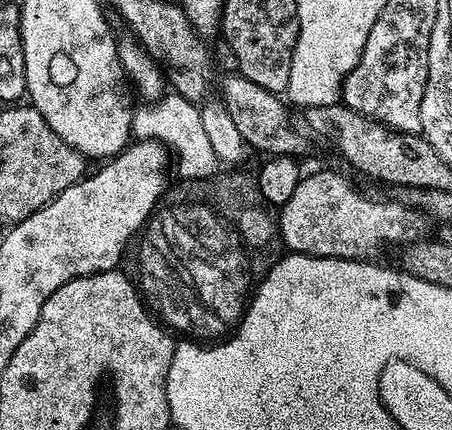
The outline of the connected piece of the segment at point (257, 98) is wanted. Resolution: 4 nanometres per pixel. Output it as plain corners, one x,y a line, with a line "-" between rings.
231,74
221,77
218,99
223,103
226,113
230,113
238,133
242,133
249,148
253,152
265,151
263,154
268,157
301,157
300,155
306,154
308,143
310,144
309,136
297,124
297,128
292,124
292,115
288,112
289,104
277,92
262,89
262,85
254,85
254,81
242,74

